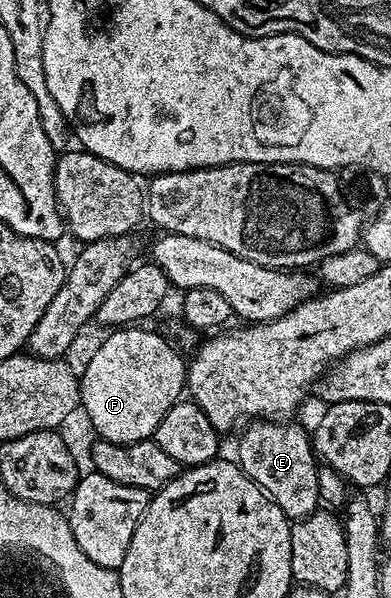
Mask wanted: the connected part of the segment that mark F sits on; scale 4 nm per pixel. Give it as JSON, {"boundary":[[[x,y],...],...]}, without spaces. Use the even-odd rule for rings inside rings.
{"boundary":[[[143,326],[120,327],[110,331],[110,334],[92,354],[85,370],[80,375],[80,405],[83,412],[86,412],[92,426],[95,428],[97,435],[102,441],[116,442],[122,446],[127,446],[130,442],[148,441],[155,433],[157,424],[164,419],[166,412],[177,401],[180,401],[184,390],[186,389],[186,361],[182,360],[180,354],[168,344],[168,342],[159,334],[145,330]]]}

